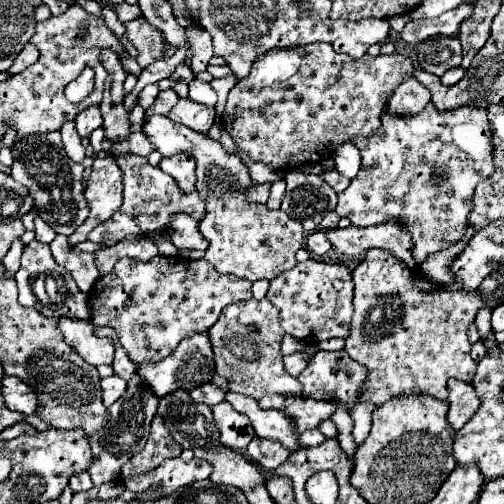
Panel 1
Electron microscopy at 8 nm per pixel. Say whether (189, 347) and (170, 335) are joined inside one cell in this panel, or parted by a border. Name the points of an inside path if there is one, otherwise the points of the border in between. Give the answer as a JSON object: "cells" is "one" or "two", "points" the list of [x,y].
{"cells":"two","points":[[138,366],[157,364],[165,359],[165,357],[171,356],[177,345],[185,337],[191,335],[191,333],[208,332]]}

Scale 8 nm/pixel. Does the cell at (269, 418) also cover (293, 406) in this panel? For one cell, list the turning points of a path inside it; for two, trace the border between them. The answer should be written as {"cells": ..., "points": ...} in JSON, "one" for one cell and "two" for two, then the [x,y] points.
{"cells":"two","points":[[258,400],[258,404],[263,409],[278,409],[291,417],[300,434]]}

